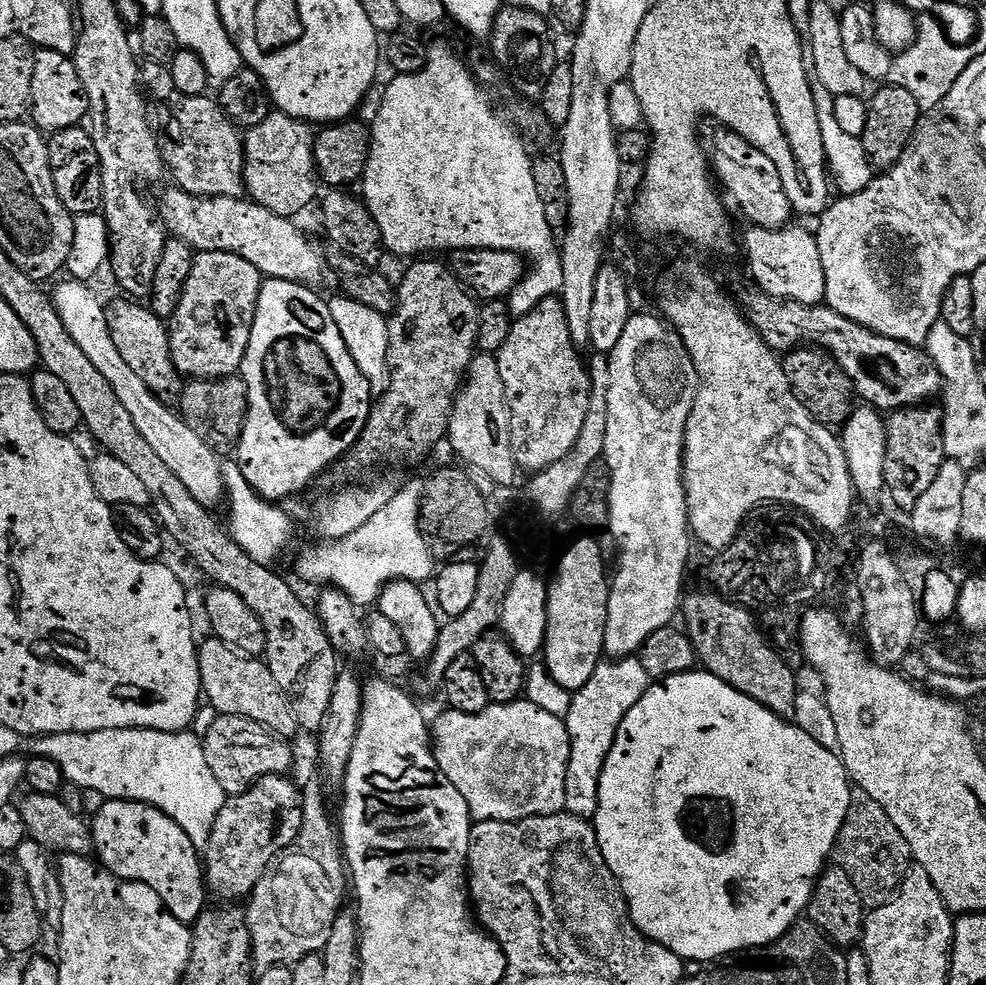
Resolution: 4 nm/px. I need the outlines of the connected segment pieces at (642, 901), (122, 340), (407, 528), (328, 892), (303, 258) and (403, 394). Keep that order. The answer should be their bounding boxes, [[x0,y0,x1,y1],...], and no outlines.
[[594,670,853,962],[107,298,186,406],[300,484,434,606],[245,785,348,969],[158,187,324,286],[350,258,481,468]]

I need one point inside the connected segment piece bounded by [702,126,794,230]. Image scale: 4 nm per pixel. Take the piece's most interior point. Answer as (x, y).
(753, 181)

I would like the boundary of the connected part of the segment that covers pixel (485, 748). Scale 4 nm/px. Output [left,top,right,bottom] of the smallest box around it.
[430,698,570,822]

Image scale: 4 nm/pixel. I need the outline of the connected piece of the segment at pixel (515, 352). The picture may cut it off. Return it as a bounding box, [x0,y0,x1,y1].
[495,298,592,474]

